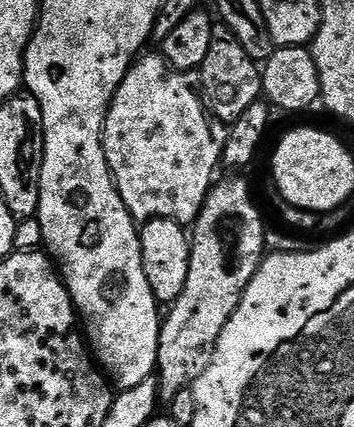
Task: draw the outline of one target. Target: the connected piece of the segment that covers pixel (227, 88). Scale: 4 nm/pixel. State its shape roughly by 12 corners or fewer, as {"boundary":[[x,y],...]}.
{"boundary":[[214,22],[199,68],[212,118],[231,125],[262,98],[258,60]]}

